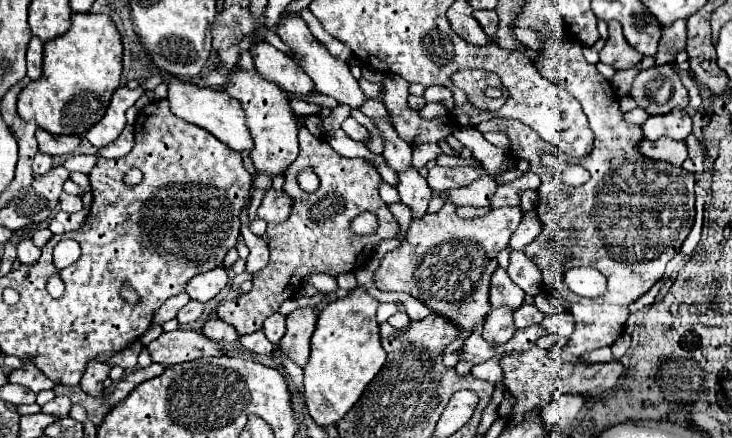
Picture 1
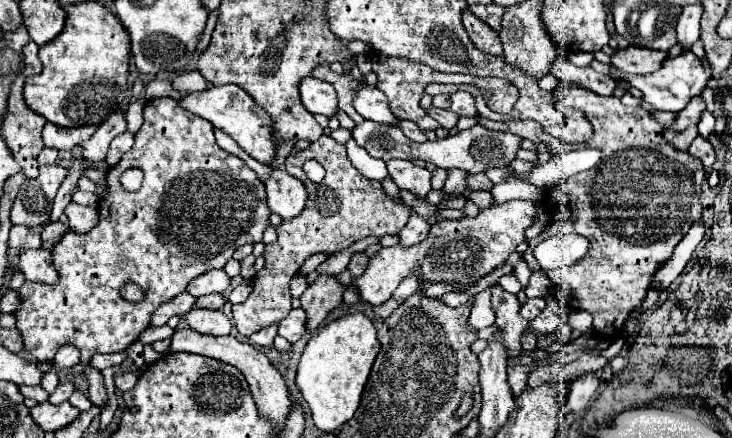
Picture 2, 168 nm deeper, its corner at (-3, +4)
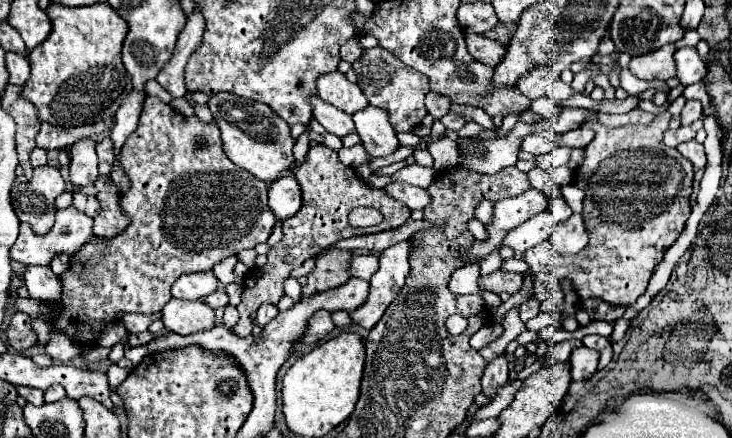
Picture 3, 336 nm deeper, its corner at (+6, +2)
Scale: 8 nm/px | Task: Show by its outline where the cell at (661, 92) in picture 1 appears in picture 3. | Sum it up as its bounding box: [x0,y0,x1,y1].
[675,47,707,85]

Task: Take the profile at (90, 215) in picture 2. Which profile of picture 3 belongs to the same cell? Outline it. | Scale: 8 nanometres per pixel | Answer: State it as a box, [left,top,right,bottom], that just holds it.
[11,207,93,265]

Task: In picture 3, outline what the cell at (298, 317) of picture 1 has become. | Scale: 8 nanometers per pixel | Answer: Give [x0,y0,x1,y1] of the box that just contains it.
[301,249,351,297]

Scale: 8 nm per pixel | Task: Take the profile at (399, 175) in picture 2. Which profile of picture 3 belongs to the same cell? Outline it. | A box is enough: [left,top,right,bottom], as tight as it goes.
[385,181,429,211]

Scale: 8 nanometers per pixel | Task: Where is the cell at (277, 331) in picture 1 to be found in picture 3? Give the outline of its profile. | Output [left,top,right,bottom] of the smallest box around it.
[299,311,333,343]

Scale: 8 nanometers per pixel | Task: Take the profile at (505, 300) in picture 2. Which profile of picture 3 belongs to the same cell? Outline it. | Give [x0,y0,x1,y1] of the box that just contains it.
[481,355,509,397]

